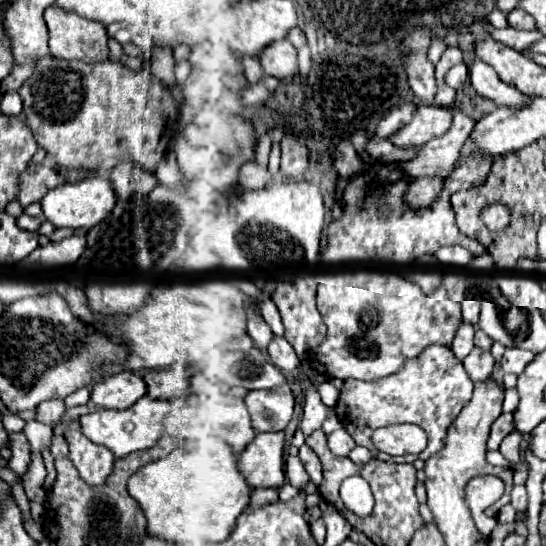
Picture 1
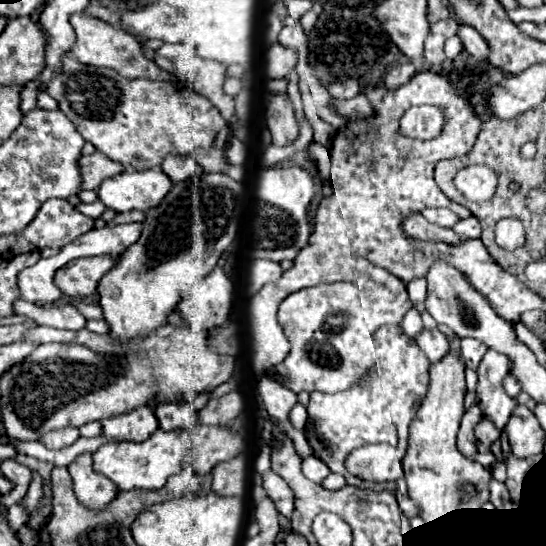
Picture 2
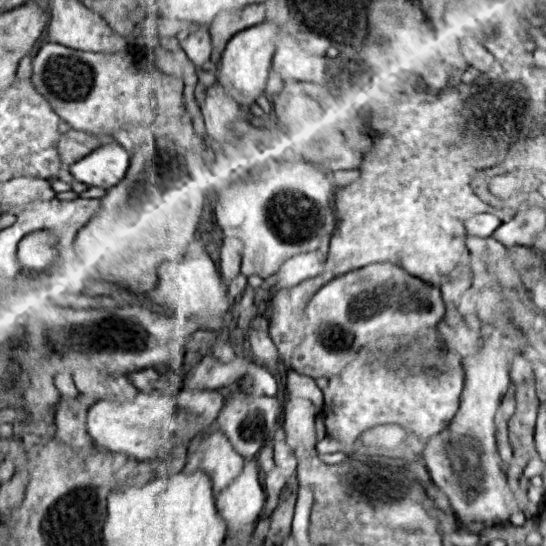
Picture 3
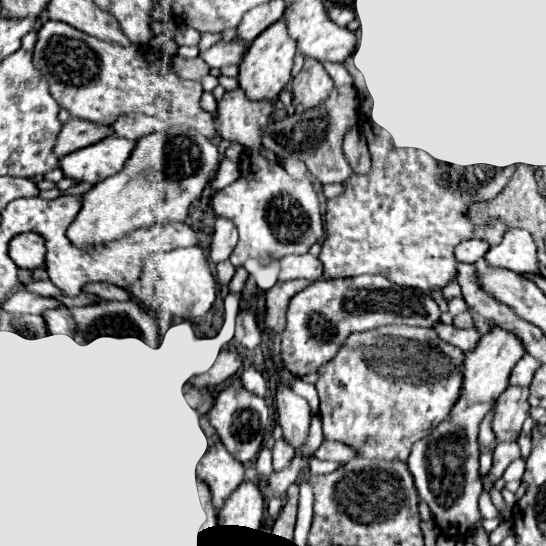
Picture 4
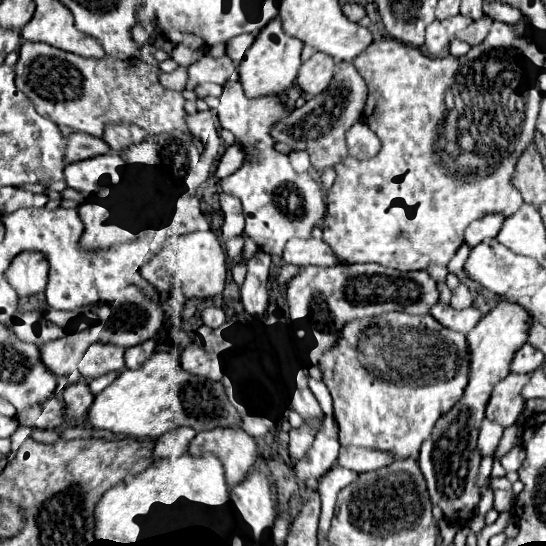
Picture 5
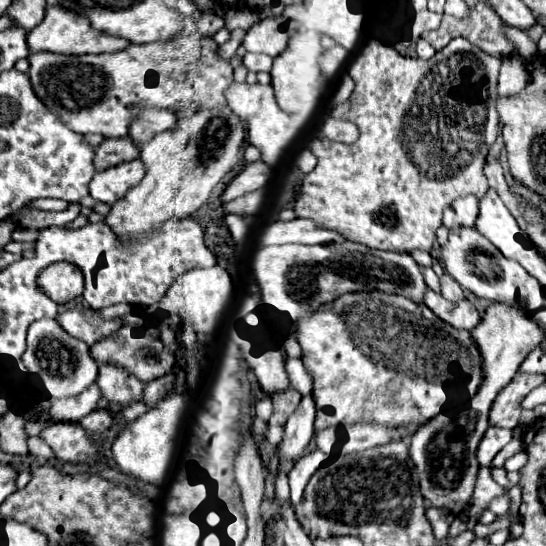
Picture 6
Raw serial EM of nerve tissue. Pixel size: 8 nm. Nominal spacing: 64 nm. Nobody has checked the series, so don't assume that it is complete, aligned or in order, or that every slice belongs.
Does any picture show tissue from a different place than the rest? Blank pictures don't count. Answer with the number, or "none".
none

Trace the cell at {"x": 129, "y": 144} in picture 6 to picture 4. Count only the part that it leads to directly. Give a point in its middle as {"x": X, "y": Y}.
{"x": 77, "y": 134}

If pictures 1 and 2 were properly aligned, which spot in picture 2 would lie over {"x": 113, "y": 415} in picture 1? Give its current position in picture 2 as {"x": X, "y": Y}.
{"x": 122, "y": 452}

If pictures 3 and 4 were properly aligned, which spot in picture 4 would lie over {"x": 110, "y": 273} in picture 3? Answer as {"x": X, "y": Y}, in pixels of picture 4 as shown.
{"x": 98, "y": 273}

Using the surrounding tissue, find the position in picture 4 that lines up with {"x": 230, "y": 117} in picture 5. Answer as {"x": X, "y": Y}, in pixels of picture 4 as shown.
{"x": 226, "y": 126}

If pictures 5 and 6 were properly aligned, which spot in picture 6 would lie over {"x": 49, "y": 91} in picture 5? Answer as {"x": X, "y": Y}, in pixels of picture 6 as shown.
{"x": 66, "y": 99}

